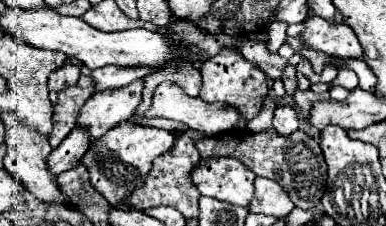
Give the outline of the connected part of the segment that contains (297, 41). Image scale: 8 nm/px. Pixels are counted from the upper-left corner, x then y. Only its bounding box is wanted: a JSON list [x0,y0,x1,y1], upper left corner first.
[287,17,363,59]

